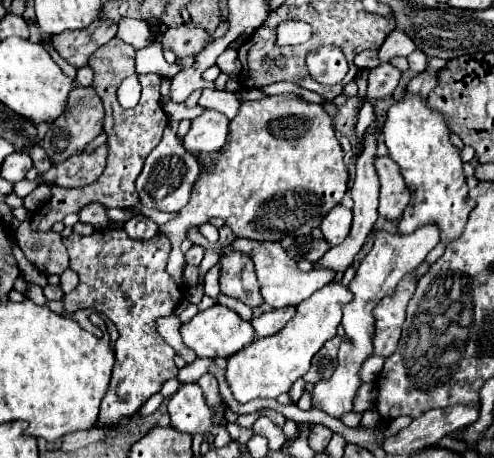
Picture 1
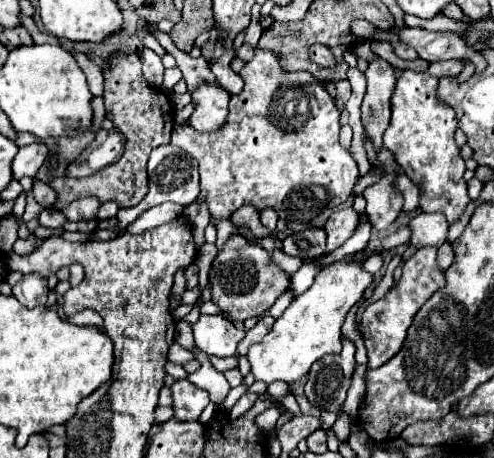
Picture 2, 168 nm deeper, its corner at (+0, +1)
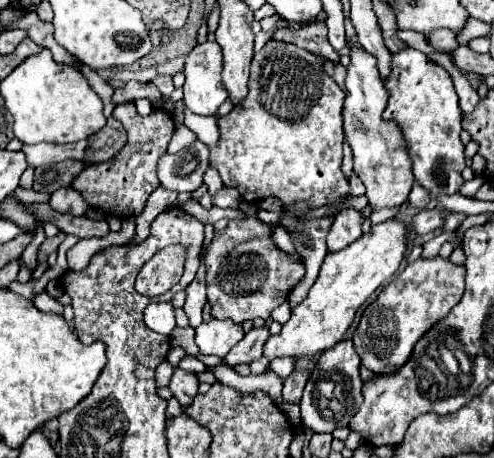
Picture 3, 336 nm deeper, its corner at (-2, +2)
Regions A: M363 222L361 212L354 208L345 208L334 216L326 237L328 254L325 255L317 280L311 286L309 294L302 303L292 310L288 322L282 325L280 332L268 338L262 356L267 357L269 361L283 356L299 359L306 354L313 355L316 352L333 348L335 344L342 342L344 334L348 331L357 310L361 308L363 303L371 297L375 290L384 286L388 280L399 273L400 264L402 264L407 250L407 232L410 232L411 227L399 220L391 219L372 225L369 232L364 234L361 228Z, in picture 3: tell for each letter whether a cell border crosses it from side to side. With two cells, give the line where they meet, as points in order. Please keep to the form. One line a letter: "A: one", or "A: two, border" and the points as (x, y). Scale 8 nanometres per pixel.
A: two, border (363, 234), (341, 249), (328, 252)

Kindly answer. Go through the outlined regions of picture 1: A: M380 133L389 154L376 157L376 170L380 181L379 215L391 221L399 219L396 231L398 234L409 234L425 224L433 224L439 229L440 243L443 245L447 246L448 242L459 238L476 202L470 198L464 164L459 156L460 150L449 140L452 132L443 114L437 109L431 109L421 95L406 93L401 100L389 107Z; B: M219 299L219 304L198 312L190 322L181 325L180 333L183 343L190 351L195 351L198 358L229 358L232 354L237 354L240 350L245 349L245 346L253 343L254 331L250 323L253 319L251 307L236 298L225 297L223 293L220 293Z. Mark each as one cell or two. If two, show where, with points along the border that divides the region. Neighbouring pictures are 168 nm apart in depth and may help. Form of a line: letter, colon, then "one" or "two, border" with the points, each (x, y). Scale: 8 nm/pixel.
A: two, border (389, 155), (399, 168), (410, 194), (410, 200), (401, 214), (401, 219)
B: two, border (220, 303), (227, 305), (242, 319), (249, 322)

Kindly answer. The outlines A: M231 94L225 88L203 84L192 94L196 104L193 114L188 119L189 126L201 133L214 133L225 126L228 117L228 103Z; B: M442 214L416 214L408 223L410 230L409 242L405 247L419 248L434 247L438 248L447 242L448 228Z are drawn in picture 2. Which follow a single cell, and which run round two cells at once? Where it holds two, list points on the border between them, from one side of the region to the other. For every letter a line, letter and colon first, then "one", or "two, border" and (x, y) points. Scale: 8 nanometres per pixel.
A: one
B: one

